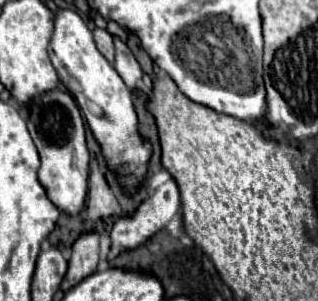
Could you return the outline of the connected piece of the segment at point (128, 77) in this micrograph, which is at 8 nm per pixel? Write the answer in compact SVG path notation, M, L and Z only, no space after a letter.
M114 37L114 45L116 45L114 69L130 89L136 89L136 83L142 79L142 69L122 39Z

